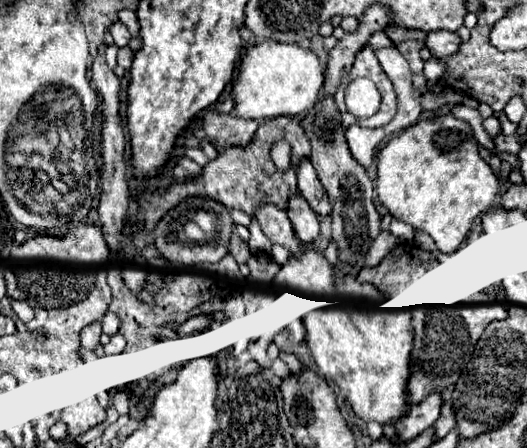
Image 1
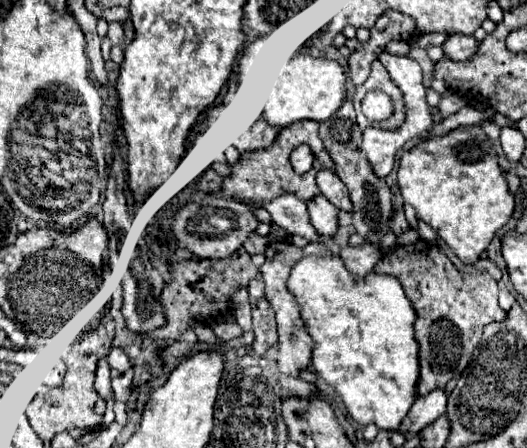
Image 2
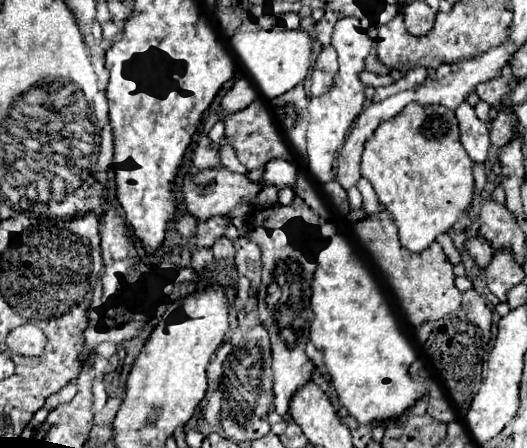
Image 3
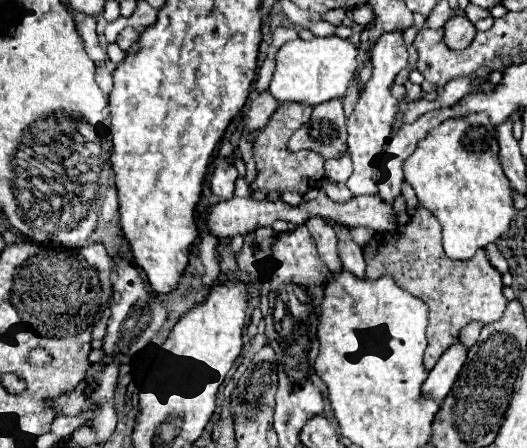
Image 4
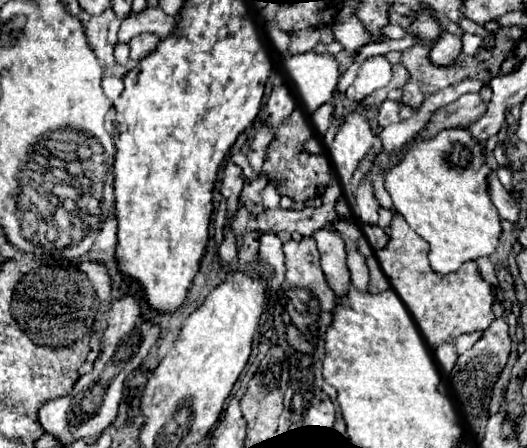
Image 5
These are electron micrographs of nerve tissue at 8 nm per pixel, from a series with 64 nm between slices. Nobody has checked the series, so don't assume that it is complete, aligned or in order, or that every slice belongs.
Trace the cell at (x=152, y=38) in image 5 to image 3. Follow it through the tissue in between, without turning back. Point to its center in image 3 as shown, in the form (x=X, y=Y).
(x=120, y=14)

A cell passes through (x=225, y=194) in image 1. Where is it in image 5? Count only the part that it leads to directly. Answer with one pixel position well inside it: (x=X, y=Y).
(x=302, y=177)

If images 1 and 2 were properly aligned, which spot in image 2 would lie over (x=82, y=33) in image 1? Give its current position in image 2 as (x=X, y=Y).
(x=79, y=32)

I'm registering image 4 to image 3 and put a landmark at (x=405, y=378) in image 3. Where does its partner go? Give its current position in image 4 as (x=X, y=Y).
(x=408, y=409)

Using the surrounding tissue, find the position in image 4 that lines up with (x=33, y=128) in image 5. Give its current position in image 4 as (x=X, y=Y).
(x=27, y=119)

